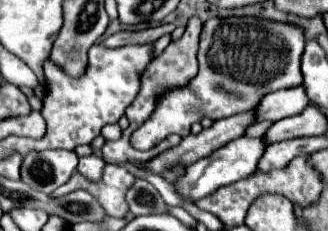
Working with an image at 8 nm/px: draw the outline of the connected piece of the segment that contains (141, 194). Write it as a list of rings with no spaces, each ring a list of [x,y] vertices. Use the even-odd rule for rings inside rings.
[[[138,179],[134,187],[126,193],[126,201],[130,205],[130,211],[138,215],[156,215],[156,213],[168,213],[168,205],[162,201],[160,193],[146,181]]]

